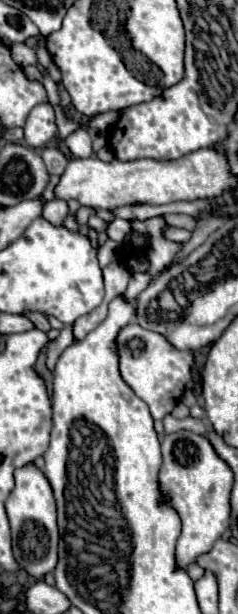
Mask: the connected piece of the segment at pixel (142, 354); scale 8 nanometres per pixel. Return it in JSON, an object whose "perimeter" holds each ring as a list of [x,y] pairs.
{"perimeter":[[[131,322],[119,332],[117,346],[119,346],[119,370],[123,380],[133,388],[133,392],[141,400],[147,402],[151,416],[155,420],[163,420],[177,406],[187,382],[191,380],[193,352],[179,352],[177,348],[171,348],[165,336],[159,336],[159,332],[145,330],[137,322]]]}

